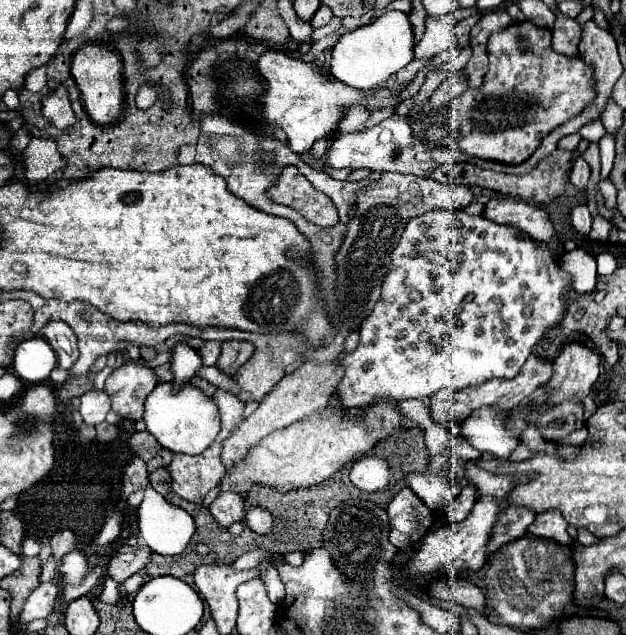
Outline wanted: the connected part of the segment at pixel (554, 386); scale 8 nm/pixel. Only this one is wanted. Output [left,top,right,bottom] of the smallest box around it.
[547,341,603,403]

